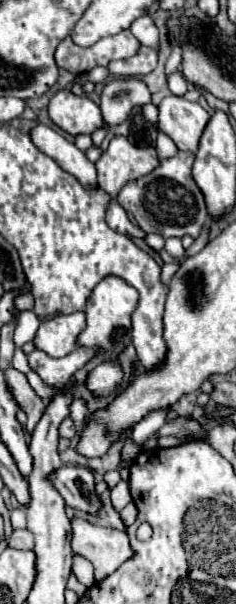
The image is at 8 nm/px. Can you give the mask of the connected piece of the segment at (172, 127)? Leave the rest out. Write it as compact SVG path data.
M168 95L158 105L158 129L168 135L180 151L196 151L210 115L184 97Z

